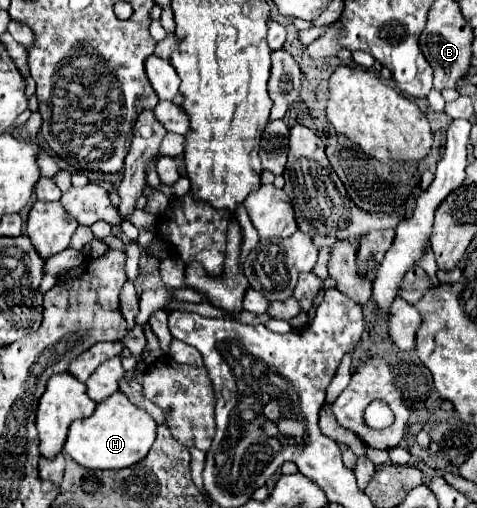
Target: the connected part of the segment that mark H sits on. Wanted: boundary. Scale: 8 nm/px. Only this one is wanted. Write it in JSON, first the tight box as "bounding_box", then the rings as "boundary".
{"bounding_box":[64,393,157,469],"boundary":[[[114,393],[98,403],[88,419],[70,425],[64,451],[86,469],[122,469],[142,461],[156,439],[157,424],[144,409],[132,405],[124,393]]]}

